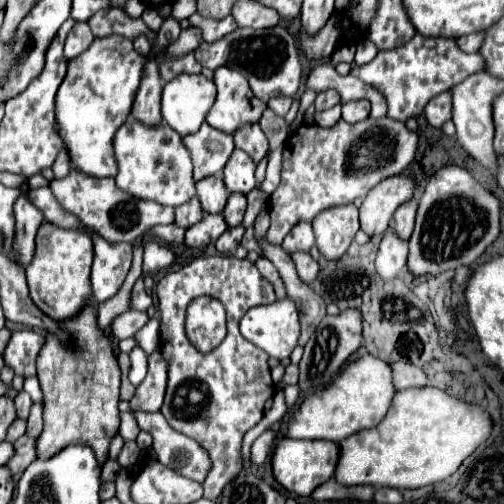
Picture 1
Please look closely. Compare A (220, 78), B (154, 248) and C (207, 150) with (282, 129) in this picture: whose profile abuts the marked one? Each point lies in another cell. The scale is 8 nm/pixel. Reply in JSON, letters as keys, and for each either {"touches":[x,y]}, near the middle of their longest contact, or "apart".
{"A":{"touches":[262,114]},"B":"apart","C":"apart"}

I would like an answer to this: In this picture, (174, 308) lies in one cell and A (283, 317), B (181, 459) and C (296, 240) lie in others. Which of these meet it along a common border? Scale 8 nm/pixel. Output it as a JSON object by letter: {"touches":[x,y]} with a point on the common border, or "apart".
{"A":{"touches":[245,337]},"B":{"touches":[192,439]},"C":"apart"}

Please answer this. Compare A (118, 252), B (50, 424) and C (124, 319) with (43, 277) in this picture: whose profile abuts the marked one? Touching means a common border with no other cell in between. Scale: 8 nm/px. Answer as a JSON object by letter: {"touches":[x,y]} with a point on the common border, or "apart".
{"A":{"touches":[91,267]},"B":{"touches":[78,314]},"C":"apart"}

